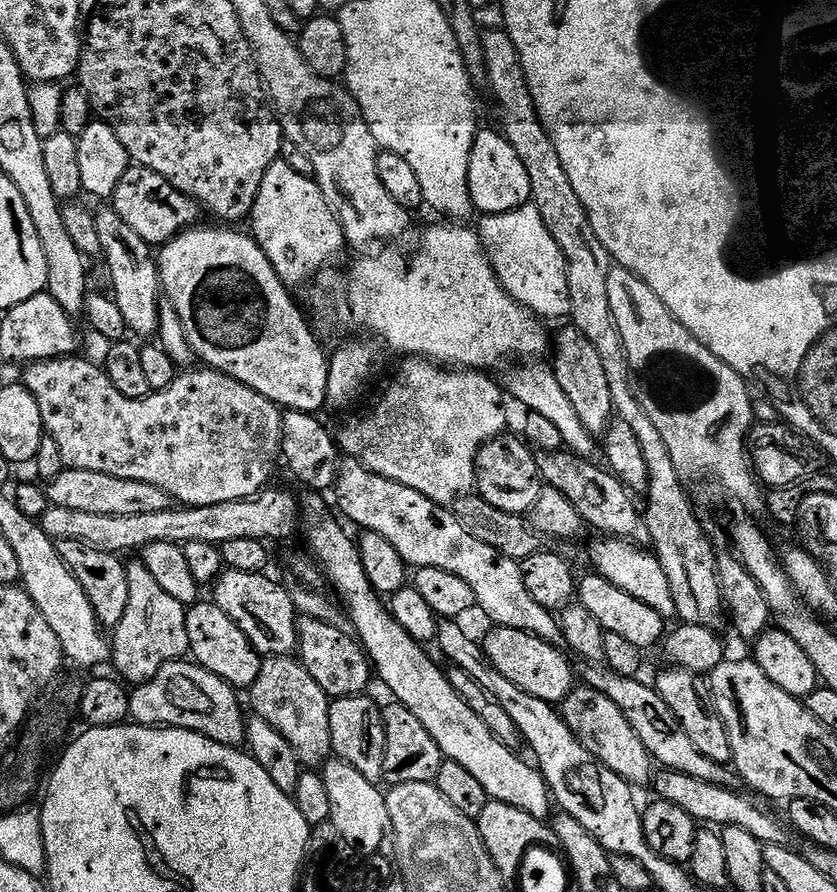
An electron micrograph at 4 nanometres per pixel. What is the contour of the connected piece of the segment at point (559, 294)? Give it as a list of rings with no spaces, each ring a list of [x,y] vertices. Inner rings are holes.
[[[528,203],[522,208],[516,208],[512,212],[498,212],[495,214],[484,214],[479,217],[480,228],[478,235],[481,244],[484,245],[484,253],[488,255],[488,261],[496,271],[500,285],[525,308],[531,309],[539,317],[565,316],[570,312],[570,301],[568,298],[568,263],[564,260],[562,250],[558,242],[546,230],[546,222],[542,222],[542,214],[536,209],[535,203]]]

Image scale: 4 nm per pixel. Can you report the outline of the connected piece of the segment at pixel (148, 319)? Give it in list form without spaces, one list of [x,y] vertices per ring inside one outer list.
[[[105,208],[101,213],[98,212],[96,221],[103,255],[107,257],[108,274],[114,288],[112,296],[122,312],[127,329],[144,338],[155,337],[159,331],[159,314],[162,305],[162,289],[157,263],[151,259],[150,261],[146,258],[140,260],[134,256],[142,249],[141,240],[132,228],[120,221],[112,209]]]

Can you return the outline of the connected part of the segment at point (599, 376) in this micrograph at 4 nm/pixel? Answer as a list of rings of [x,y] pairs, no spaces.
[[[574,326],[562,331],[554,342],[555,344],[557,342],[556,364],[554,363],[557,382],[562,386],[568,401],[574,406],[578,418],[584,424],[584,429],[592,433],[593,437],[603,437],[604,429],[614,416],[609,369],[604,367],[598,350],[590,341],[583,338],[579,329]]]

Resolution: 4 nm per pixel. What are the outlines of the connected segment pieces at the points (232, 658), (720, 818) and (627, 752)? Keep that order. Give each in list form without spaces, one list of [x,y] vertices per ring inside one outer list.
[[[197,602],[191,605],[184,618],[184,629],[188,632],[187,643],[192,644],[192,652],[197,656],[195,659],[205,660],[209,670],[222,676],[229,685],[237,689],[251,689],[260,673],[262,656],[256,652],[250,638],[222,611],[219,603],[204,603]]]
[[[664,770],[655,777],[654,788],[662,799],[668,800],[674,806],[681,807],[688,816],[701,825],[716,826],[712,824],[718,824],[717,826],[728,825],[746,828],[754,833],[757,840],[761,842],[767,842],[767,840],[772,840],[776,836],[775,826],[764,819],[763,814],[758,812],[746,797],[731,792],[728,786],[724,784],[711,784],[710,781],[699,780],[681,772]]]
[[[592,686],[573,687],[570,695],[562,702],[562,715],[573,732],[589,745],[596,759],[618,774],[618,778],[622,778],[629,786],[653,783],[654,761],[651,754],[636,728],[630,726],[626,714],[618,710],[616,703],[605,692],[599,692]]]

